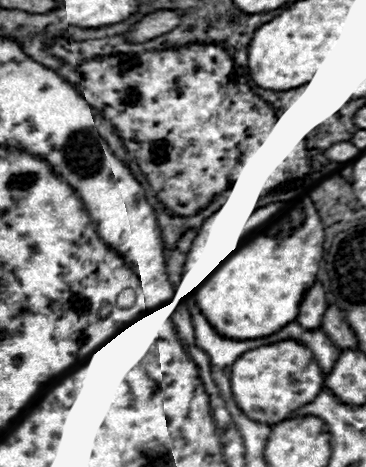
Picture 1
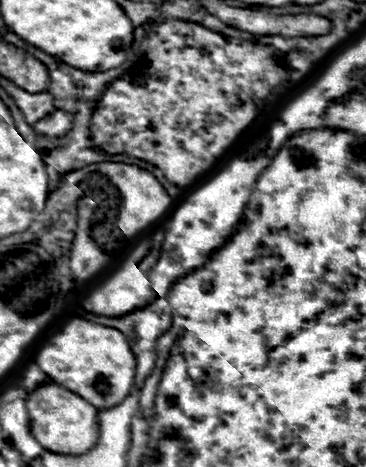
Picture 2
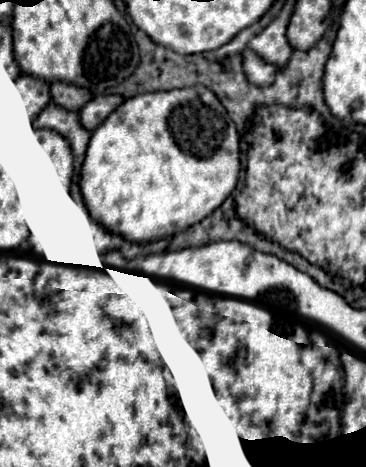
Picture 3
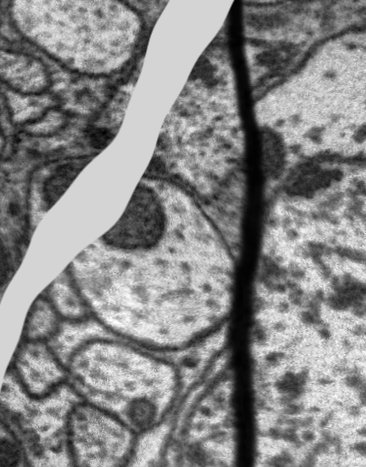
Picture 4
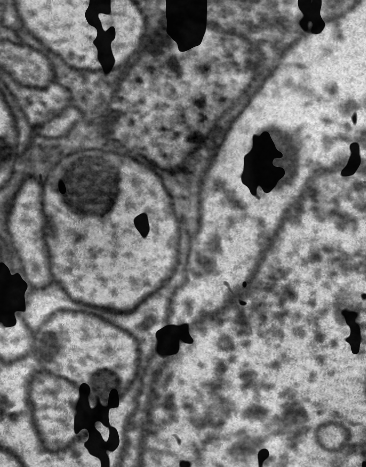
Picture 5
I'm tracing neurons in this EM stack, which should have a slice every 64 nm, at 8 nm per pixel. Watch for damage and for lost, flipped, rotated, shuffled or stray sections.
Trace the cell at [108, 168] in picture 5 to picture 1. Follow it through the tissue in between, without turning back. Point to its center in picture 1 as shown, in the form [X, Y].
[253, 251]

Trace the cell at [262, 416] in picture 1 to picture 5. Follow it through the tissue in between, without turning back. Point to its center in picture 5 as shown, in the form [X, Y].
[100, 358]

